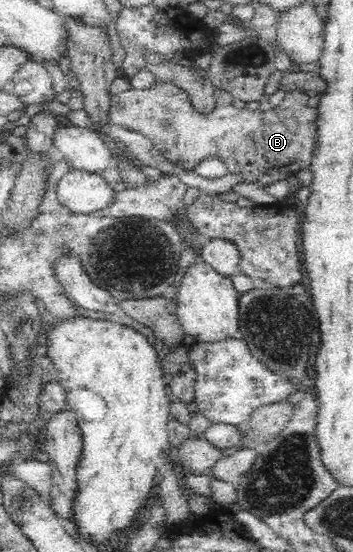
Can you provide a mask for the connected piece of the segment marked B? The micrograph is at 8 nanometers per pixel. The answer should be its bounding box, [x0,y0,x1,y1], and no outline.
[107,78,320,189]

